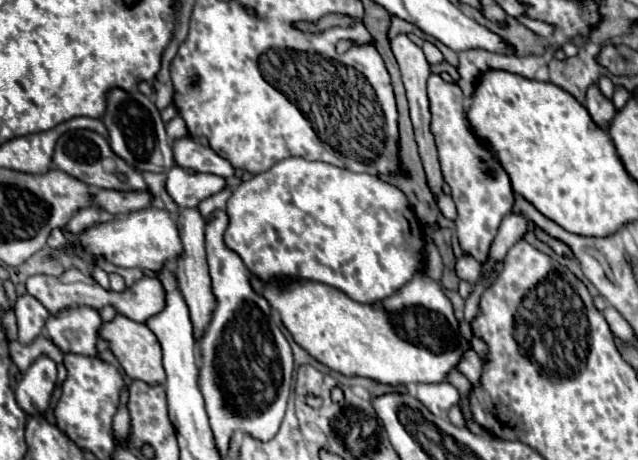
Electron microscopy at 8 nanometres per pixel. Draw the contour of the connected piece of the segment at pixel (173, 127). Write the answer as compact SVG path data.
M175 117L175 119L171 119L171 121L167 123L167 135L169 135L169 139L171 139L171 141L173 141L173 139L179 139L179 137L185 137L185 135L189 135L185 121L183 121L181 117Z

